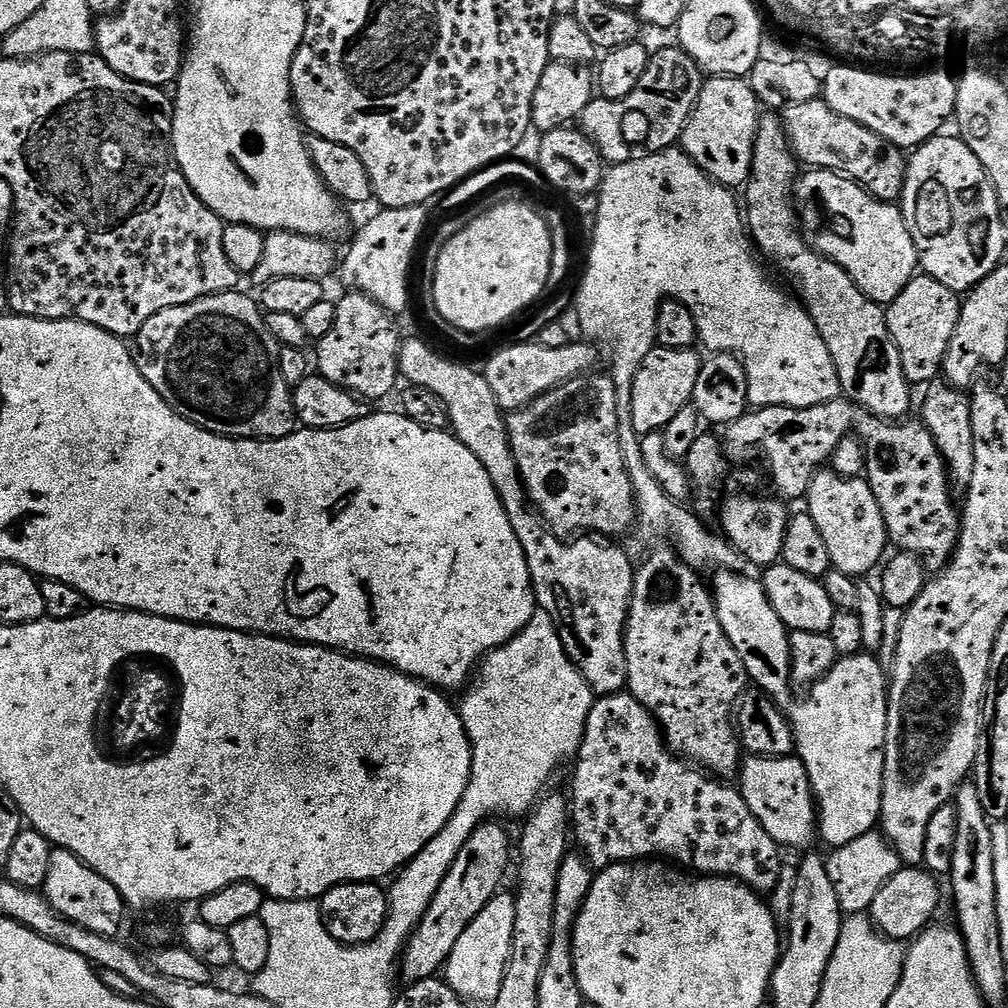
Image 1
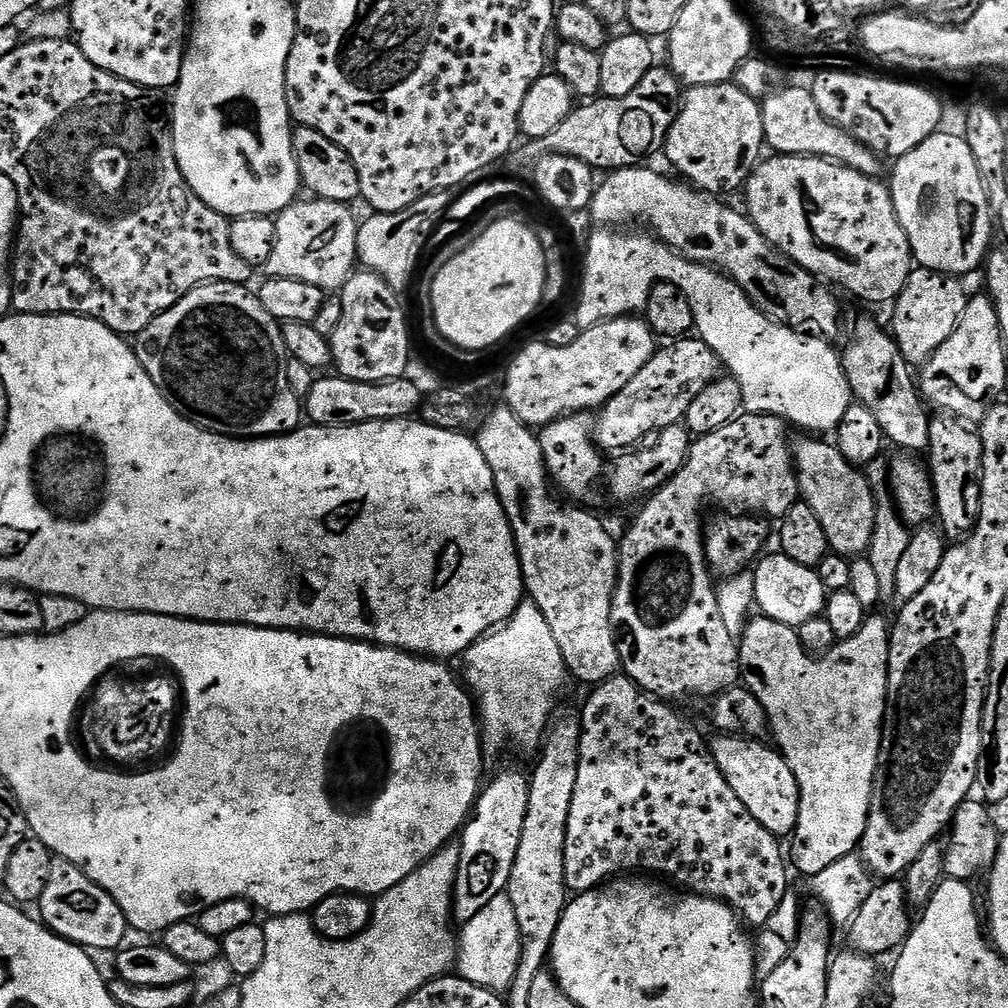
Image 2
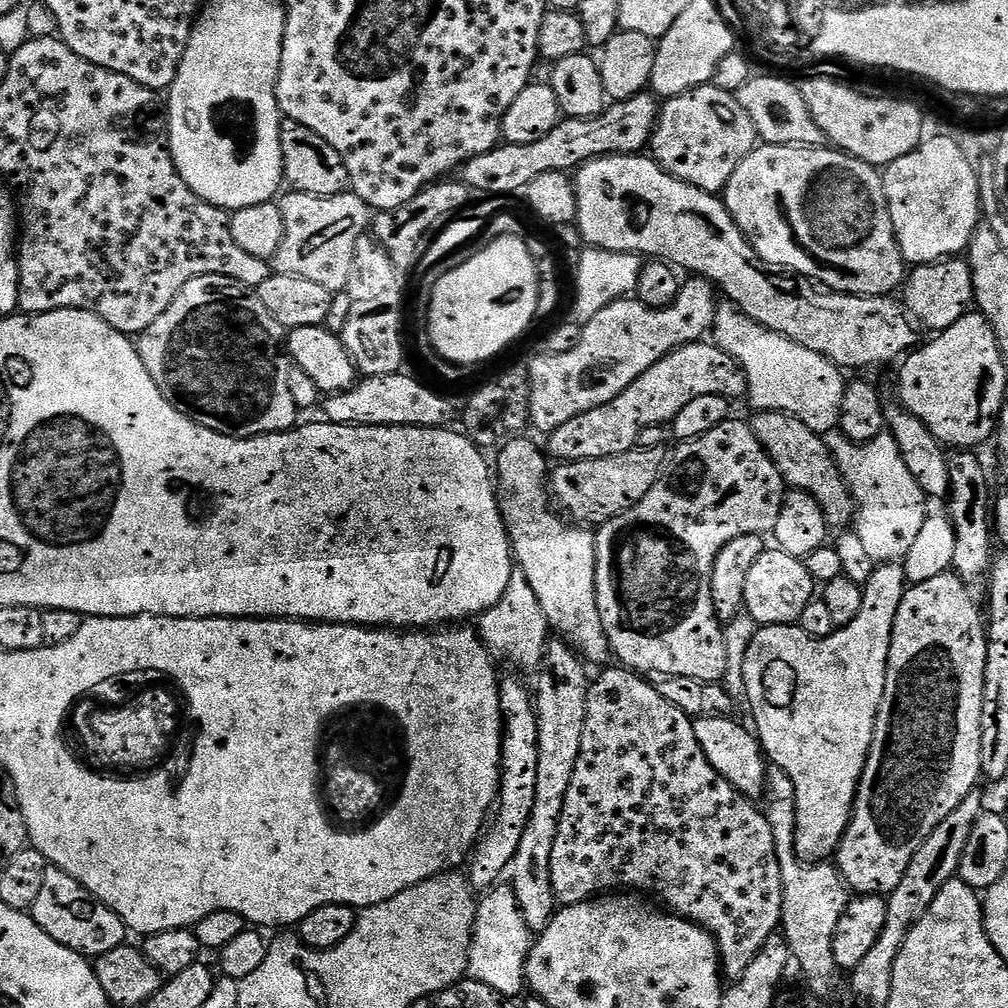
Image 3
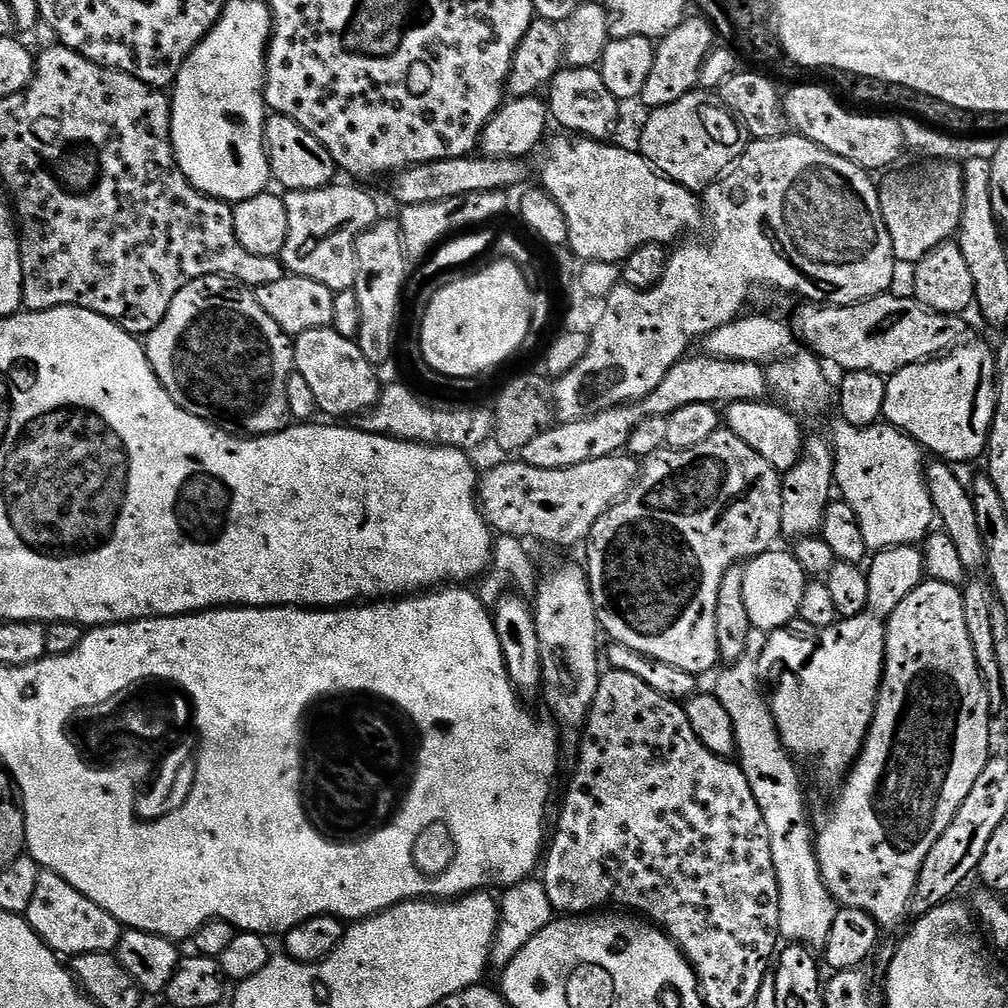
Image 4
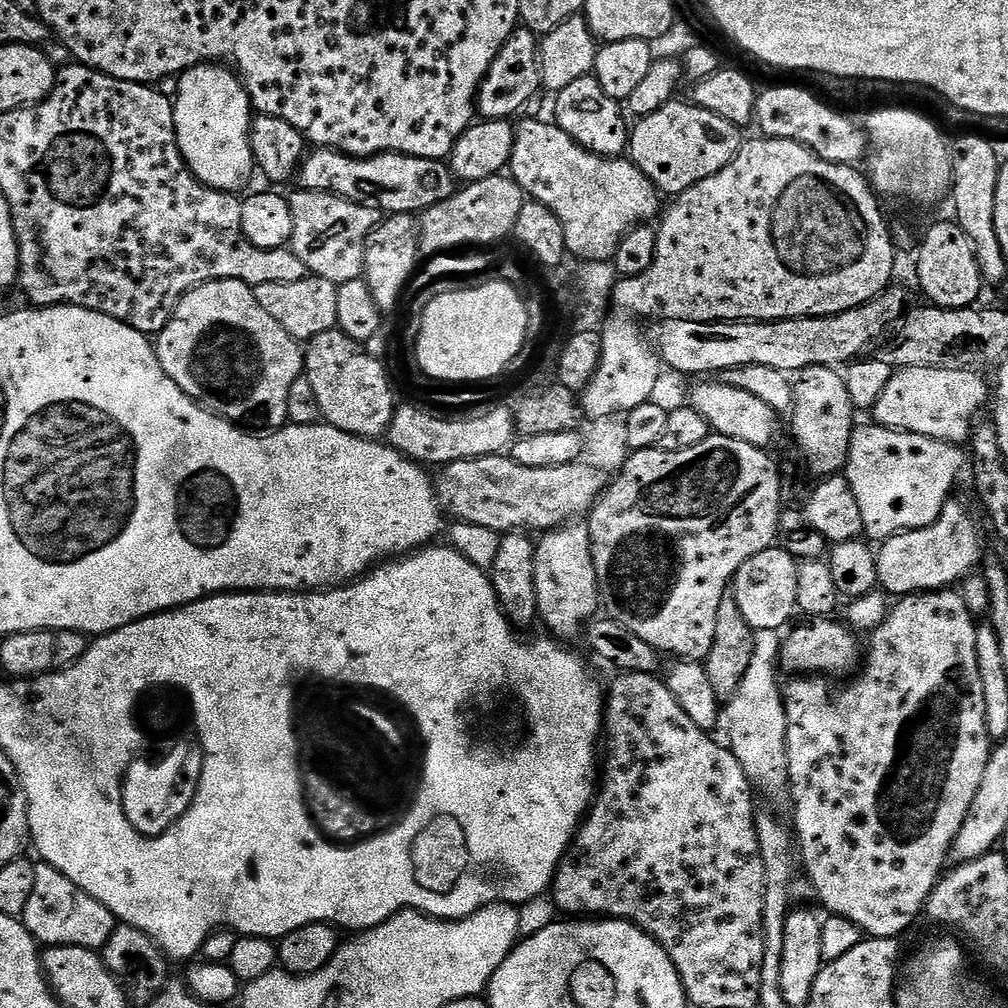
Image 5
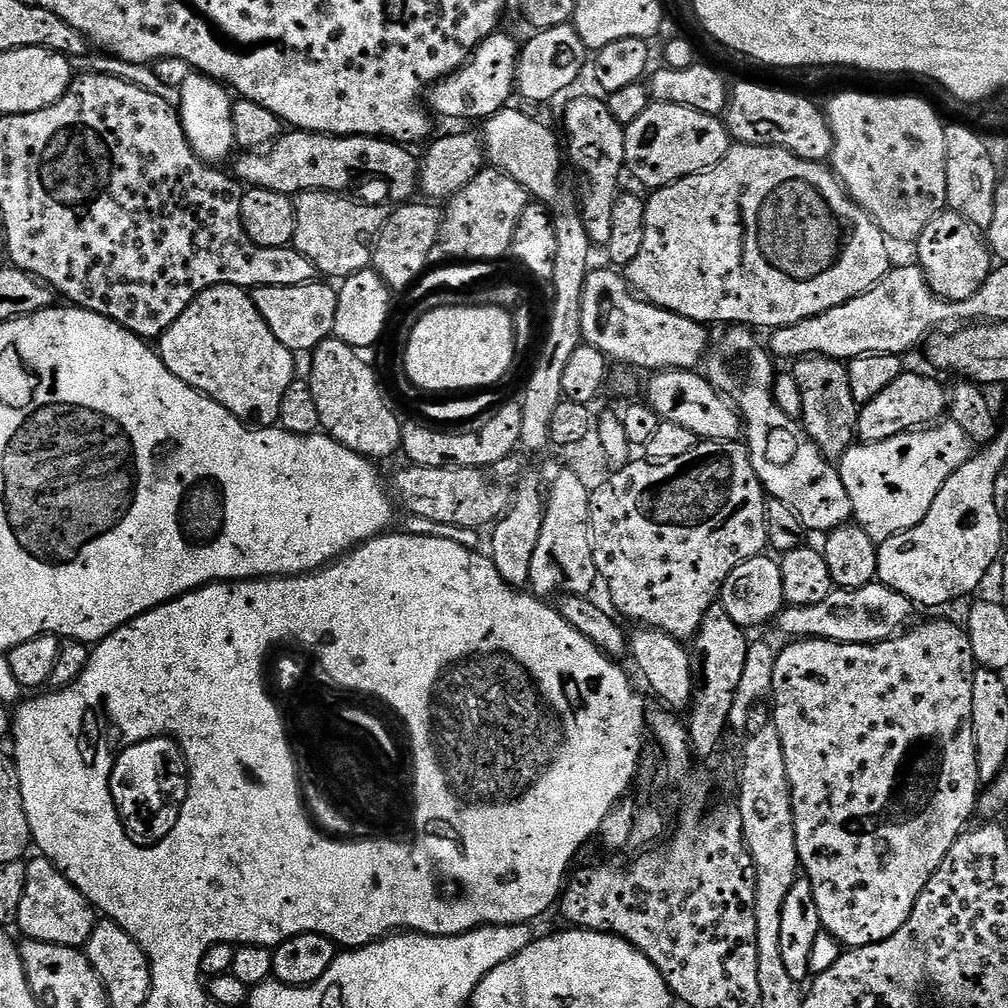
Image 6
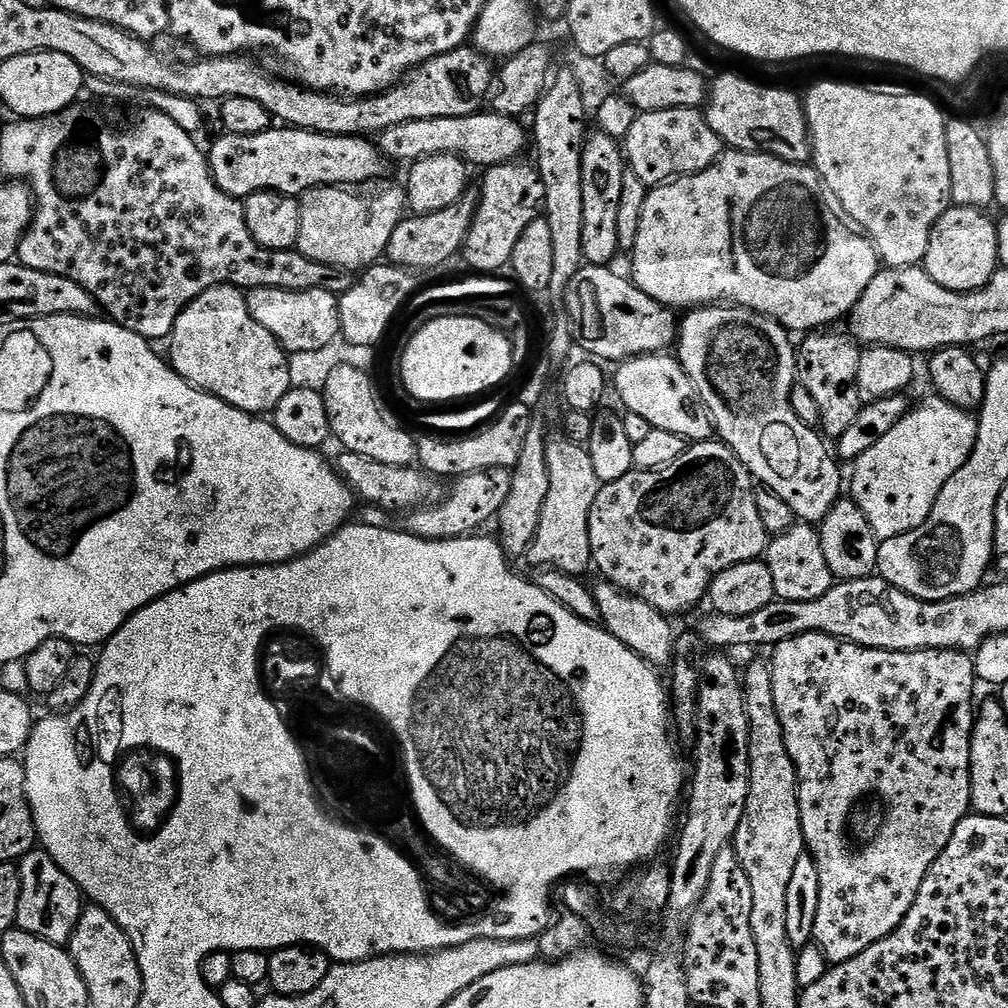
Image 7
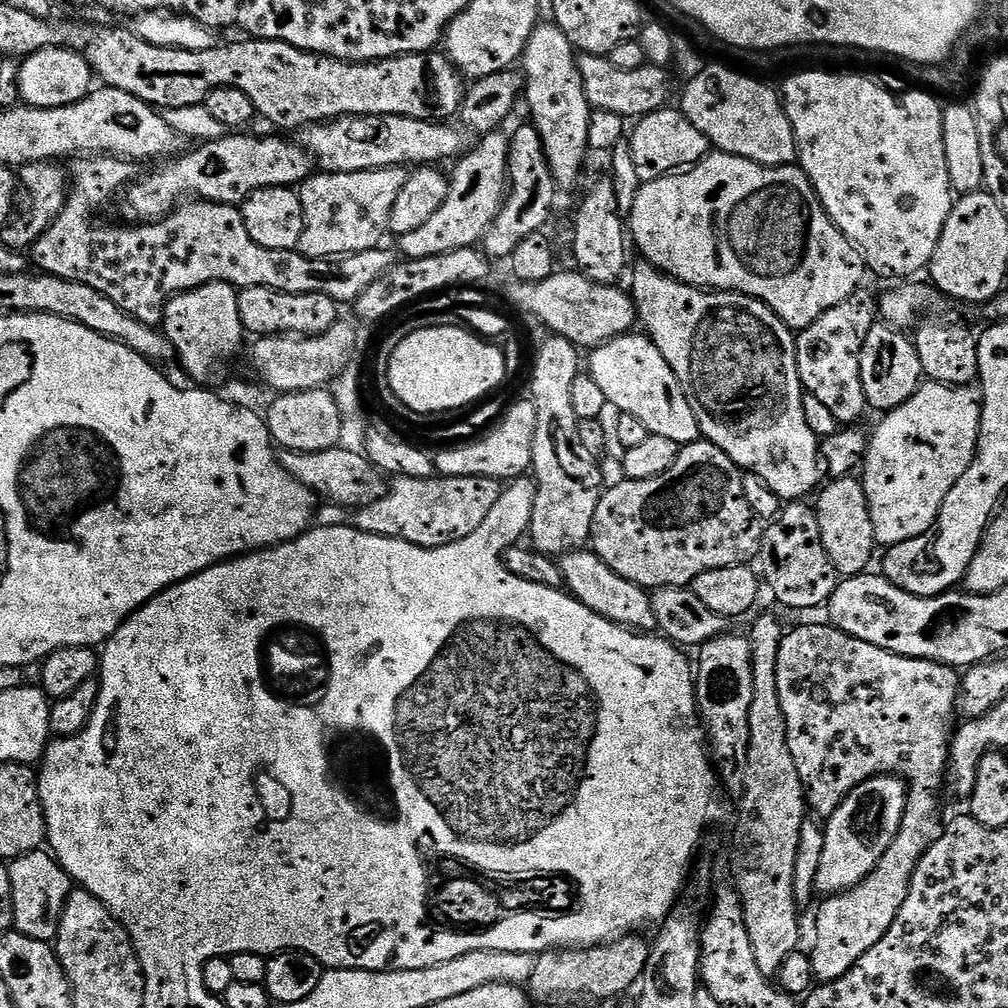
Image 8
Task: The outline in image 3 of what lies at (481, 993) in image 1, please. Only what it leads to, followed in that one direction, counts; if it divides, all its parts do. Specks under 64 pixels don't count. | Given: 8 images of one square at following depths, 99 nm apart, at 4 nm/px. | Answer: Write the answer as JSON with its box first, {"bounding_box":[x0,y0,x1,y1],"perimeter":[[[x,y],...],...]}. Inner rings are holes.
{"bounding_box":[467,883,533,997],"perimeter":[[[511,883],[495,885],[479,899],[477,905],[467,977],[491,988],[509,992],[511,997],[519,997],[518,994],[526,986],[524,965],[527,964],[533,942],[533,935],[525,924]]]}

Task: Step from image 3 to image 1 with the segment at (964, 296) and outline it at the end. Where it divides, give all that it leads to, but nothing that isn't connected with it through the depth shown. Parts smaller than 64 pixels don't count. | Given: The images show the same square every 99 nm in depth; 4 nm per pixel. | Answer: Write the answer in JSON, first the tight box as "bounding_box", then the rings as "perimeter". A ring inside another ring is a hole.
{"bounding_box":[887,274,961,386],"perimeter":[[[917,274],[912,277],[906,290],[902,290],[902,294],[887,305],[890,338],[894,346],[898,346],[902,370],[909,384],[927,386],[941,375],[950,338],[954,338],[954,330],[958,326],[961,303],[961,297],[941,282],[928,275]]]}

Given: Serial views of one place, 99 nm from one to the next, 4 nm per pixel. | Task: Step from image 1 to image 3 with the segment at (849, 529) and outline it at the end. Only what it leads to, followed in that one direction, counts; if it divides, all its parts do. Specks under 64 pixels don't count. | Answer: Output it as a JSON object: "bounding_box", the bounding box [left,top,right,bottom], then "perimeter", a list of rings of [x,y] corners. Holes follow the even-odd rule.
{"bounding_box":[750,412,856,529],"perimeter":[[[756,412],[753,417],[750,423],[754,434],[774,462],[778,474],[782,474],[785,485],[792,490],[809,492],[818,506],[822,506],[822,514],[826,514],[829,529],[847,529],[856,518],[856,500],[825,444],[823,435],[810,430],[806,422],[786,412]]]}

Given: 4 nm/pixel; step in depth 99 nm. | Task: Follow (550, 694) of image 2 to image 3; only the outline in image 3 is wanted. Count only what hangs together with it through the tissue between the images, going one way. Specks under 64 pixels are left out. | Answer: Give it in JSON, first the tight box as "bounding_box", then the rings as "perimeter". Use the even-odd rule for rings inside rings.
{"bounding_box":[478,571,550,669],"perimeter":[[[513,571],[510,586],[506,586],[506,594],[498,598],[493,608],[478,617],[478,635],[485,648],[497,657],[505,656],[510,663],[517,664],[520,668],[539,669],[544,650],[550,643],[550,629],[546,614],[542,614],[542,605],[538,603],[534,590],[530,590],[530,582],[526,582],[524,572]]]}

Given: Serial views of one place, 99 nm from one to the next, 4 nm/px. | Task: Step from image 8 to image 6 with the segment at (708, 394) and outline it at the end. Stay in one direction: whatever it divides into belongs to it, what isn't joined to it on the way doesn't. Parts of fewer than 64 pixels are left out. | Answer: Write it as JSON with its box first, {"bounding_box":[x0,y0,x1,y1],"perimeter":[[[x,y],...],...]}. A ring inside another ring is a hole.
{"bounding_box":[702,326,853,534],"perimeter":[[[732,326],[720,341],[711,345],[710,351],[703,361],[702,372],[709,384],[716,387],[721,396],[727,398],[734,405],[742,417],[742,436],[754,470],[762,482],[765,493],[778,502],[786,502],[794,514],[804,523],[809,533],[820,532],[827,534],[853,519],[850,494],[846,494],[846,486],[842,486],[840,469],[833,461],[827,460],[814,446],[814,442],[804,433],[800,420],[791,420],[778,406],[774,386],[778,369],[775,368],[774,357],[767,347],[760,345],[755,331],[747,326]]]}

